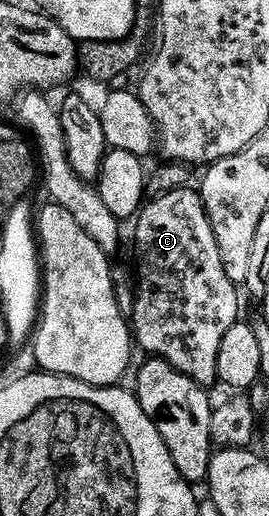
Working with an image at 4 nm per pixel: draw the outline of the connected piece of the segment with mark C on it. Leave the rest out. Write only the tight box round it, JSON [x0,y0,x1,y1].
[129,185,241,388]

